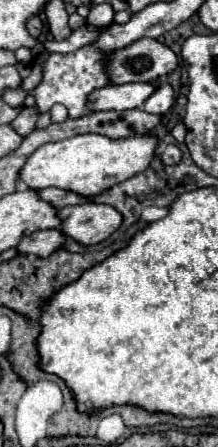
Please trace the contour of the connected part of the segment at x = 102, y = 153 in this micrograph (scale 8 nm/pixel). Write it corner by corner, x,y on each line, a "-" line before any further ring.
82,134
68,140
42,144
34,154
28,156
24,168
20,170
20,180
34,190
54,186
90,198
146,170
156,152
156,146
158,140
152,136
130,136
124,140
110,140
100,134

